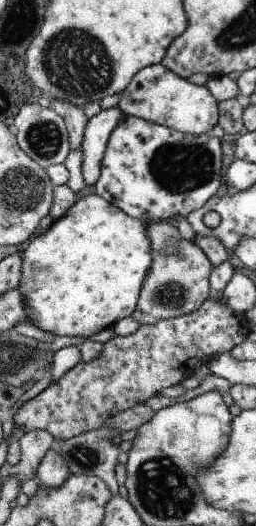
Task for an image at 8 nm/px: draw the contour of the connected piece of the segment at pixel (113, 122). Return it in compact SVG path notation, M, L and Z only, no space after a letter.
M116 106L102 110L98 115L88 119L81 145L82 175L87 186L95 186L99 180L101 161L103 161L110 134L124 117L123 111Z

